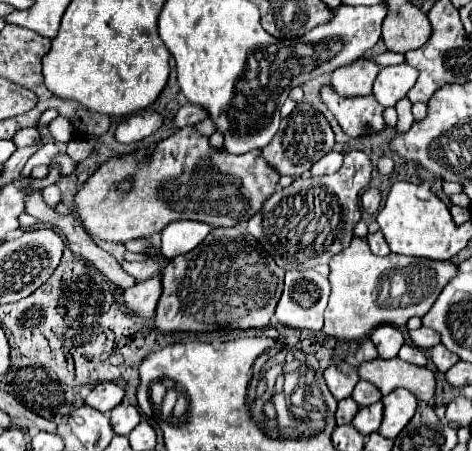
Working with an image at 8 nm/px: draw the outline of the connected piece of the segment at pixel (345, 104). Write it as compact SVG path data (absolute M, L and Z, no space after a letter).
M331 85L321 87L321 101L329 107L341 129L349 137L359 137L365 131L373 133L383 129L383 107L373 95L367 97L341 97Z

